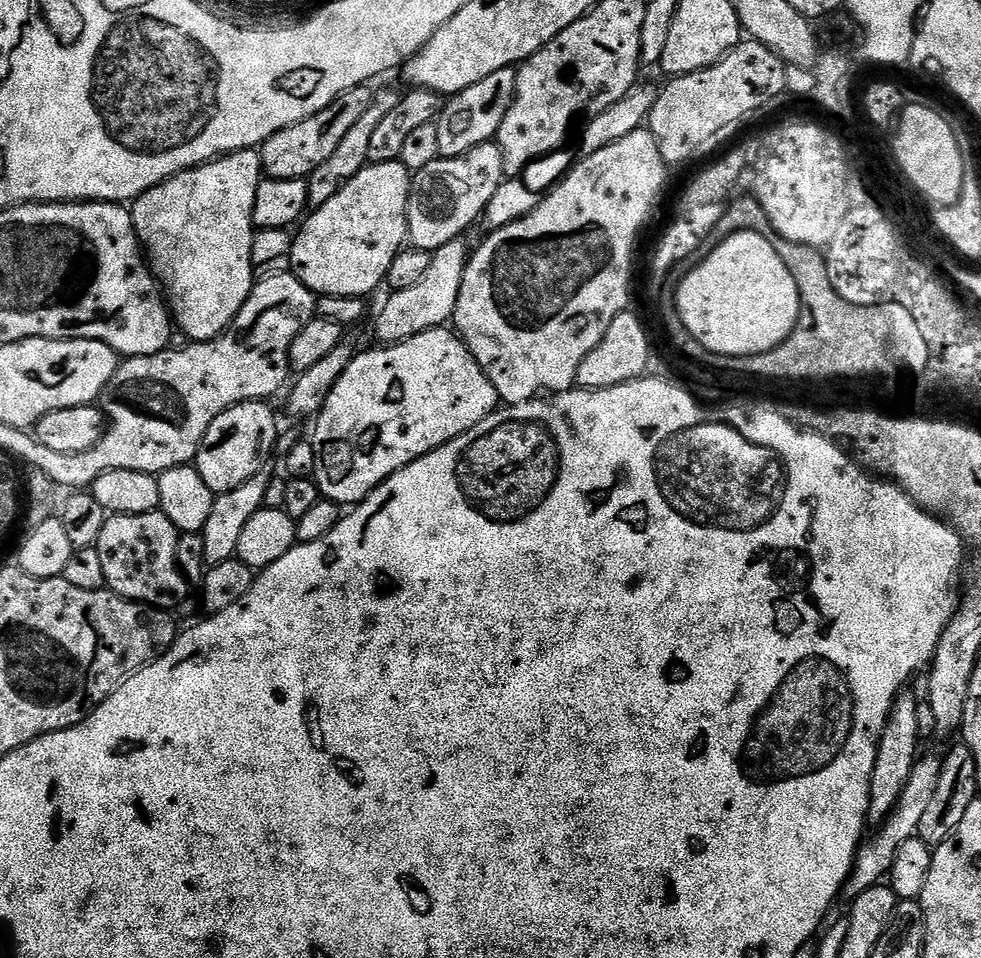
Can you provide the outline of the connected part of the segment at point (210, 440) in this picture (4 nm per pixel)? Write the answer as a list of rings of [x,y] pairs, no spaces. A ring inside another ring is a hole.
[[[263,400],[239,404],[218,414],[210,430],[206,430],[206,438],[200,444],[194,467],[202,474],[202,482],[210,486],[212,493],[238,490],[242,482],[250,482],[254,474],[265,471],[264,463],[267,462],[268,455],[278,448],[276,416],[268,406]]]

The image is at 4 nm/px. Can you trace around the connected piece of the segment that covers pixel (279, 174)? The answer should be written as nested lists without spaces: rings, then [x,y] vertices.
[[[368,86],[346,90],[330,106],[318,110],[310,118],[290,126],[286,130],[278,130],[259,149],[260,163],[263,171],[274,180],[303,180],[314,174],[330,154],[342,143],[342,138],[353,128],[354,122],[362,118],[362,114],[369,108],[372,101],[373,89]]]

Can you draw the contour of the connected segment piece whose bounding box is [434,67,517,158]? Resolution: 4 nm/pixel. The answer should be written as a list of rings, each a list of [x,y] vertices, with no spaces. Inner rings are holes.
[[[515,67],[498,70],[482,78],[482,82],[466,86],[466,90],[457,92],[441,107],[440,115],[434,121],[441,157],[461,156],[480,144],[495,141],[502,126],[502,118],[506,118],[506,110],[510,110],[512,100],[516,97],[516,74]]]

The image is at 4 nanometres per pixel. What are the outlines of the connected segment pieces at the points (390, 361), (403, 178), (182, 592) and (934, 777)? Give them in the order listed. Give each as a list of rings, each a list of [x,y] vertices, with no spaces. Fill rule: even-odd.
[[[451,327],[431,328],[422,334],[414,334],[414,338],[406,338],[400,344],[375,347],[370,349],[369,352],[364,352],[364,350],[357,351],[356,356],[350,362],[350,366],[346,366],[342,378],[338,378],[338,382],[332,387],[332,392],[326,398],[320,415],[315,417],[314,425],[316,424],[316,429],[310,433],[314,454],[316,455],[316,475],[314,479],[320,488],[320,495],[323,499],[333,500],[334,503],[341,506],[360,504],[383,480],[390,479],[398,470],[410,466],[410,462],[414,462],[434,450],[438,450],[446,442],[466,434],[466,430],[478,426],[478,422],[482,422],[491,412],[496,411],[498,407],[496,387],[492,385],[490,378],[486,378],[482,366],[478,366],[478,362],[472,357],[468,347],[465,346],[463,340]]]
[[[399,160],[385,164],[369,163],[358,175],[350,178],[326,206],[315,209],[303,221],[292,241],[290,271],[312,292],[320,296],[358,296],[367,297],[367,292],[383,285],[388,278],[390,262],[405,247],[408,234],[408,199],[412,189],[413,173]]]
[[[159,510],[146,514],[112,514],[105,519],[102,534],[98,534],[98,542],[94,547],[98,550],[104,573],[106,573],[106,588],[109,592],[116,592],[127,600],[137,600],[139,604],[151,604],[154,608],[165,610],[175,609],[189,599],[189,581],[185,580],[181,572],[176,555],[181,532],[166,518],[166,514]]]
[[[921,755],[917,759],[914,770],[910,770],[910,782],[902,790],[892,815],[884,820],[883,824],[875,829],[876,833],[869,835],[861,843],[860,849],[856,851],[856,860],[852,864],[852,873],[844,883],[843,895],[848,898],[855,898],[866,890],[870,890],[878,883],[881,883],[891,873],[894,866],[894,858],[898,854],[898,846],[902,842],[913,839],[919,833],[922,817],[934,798],[934,790],[938,790],[938,778],[944,769],[944,760],[936,756]]]

